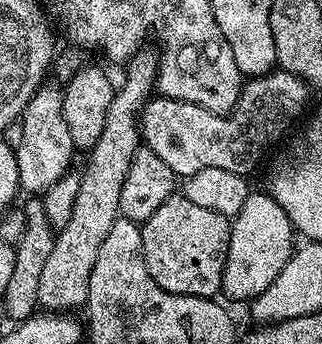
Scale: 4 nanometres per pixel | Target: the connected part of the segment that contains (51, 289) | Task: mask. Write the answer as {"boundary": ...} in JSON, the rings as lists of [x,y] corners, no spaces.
{"boundary":[[[139,50],[125,65],[124,71],[126,81],[117,85],[112,106],[108,106],[108,118],[100,142],[89,149],[86,170],[81,171],[80,191],[76,194],[72,218],[68,226],[57,229],[52,254],[48,262],[44,262],[38,302],[50,314],[66,314],[74,310],[70,308],[81,309],[85,305],[88,282],[92,278],[92,266],[96,266],[100,254],[100,245],[104,238],[108,238],[112,222],[120,219],[120,190],[124,187],[128,166],[132,166],[132,158],[140,147],[142,107],[151,99],[158,83],[157,55]]]}

